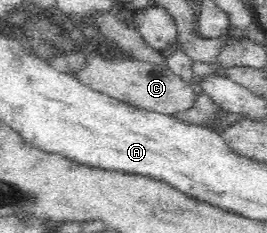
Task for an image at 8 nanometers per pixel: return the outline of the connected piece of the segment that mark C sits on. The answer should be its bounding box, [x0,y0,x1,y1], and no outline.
[72,51,199,115]

